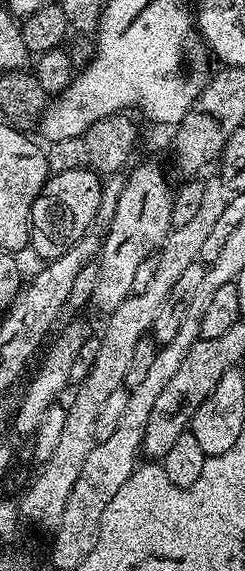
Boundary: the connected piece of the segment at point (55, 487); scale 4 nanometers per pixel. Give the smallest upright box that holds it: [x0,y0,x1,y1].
[18,176,229,532]

